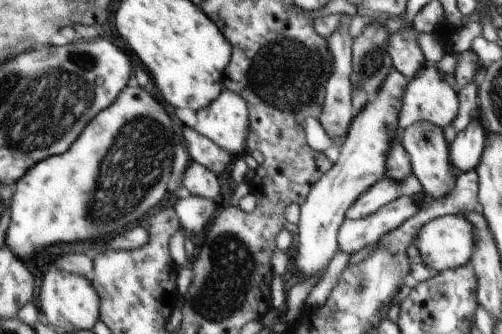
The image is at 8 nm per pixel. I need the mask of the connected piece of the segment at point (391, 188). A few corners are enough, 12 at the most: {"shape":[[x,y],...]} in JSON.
{"shape":[[413,173],[385,176],[359,196],[346,217],[365,219],[399,197],[423,191]]}

